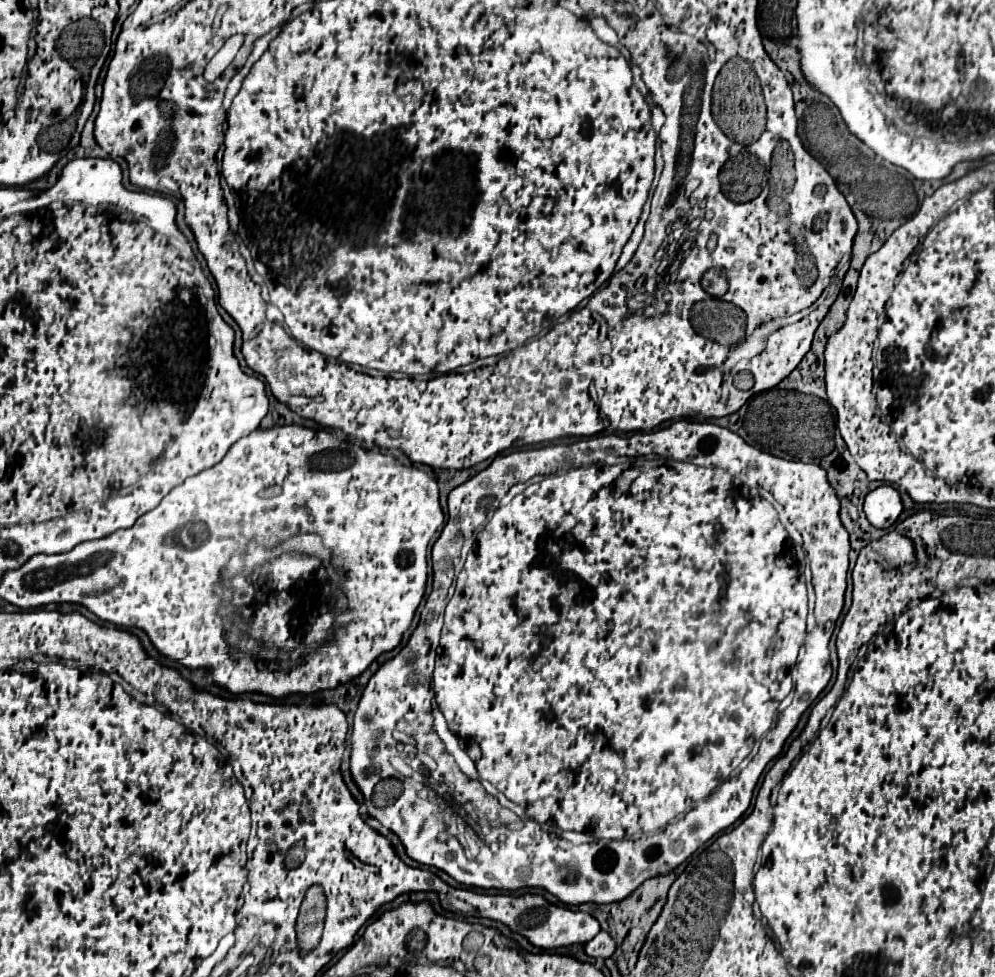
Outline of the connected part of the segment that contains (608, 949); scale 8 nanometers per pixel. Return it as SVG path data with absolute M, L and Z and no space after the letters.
M598 932L590 942L584 944L584 952L592 958L610 958L614 954L614 942L608 932Z

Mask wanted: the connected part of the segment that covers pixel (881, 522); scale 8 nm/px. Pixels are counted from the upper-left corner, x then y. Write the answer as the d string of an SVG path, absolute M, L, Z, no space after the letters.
M878 486L866 496L864 502L866 518L876 528L890 528L898 520L902 510L904 510L902 498L898 490L892 486Z

